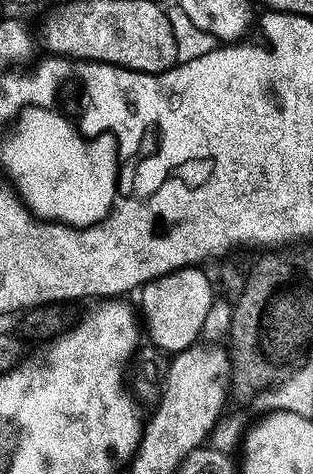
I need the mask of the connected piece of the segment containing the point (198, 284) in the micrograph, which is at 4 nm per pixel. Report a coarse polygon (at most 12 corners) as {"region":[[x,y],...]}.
{"region":[[200,266],[140,288],[148,336],[174,355],[200,340],[215,286]]}

